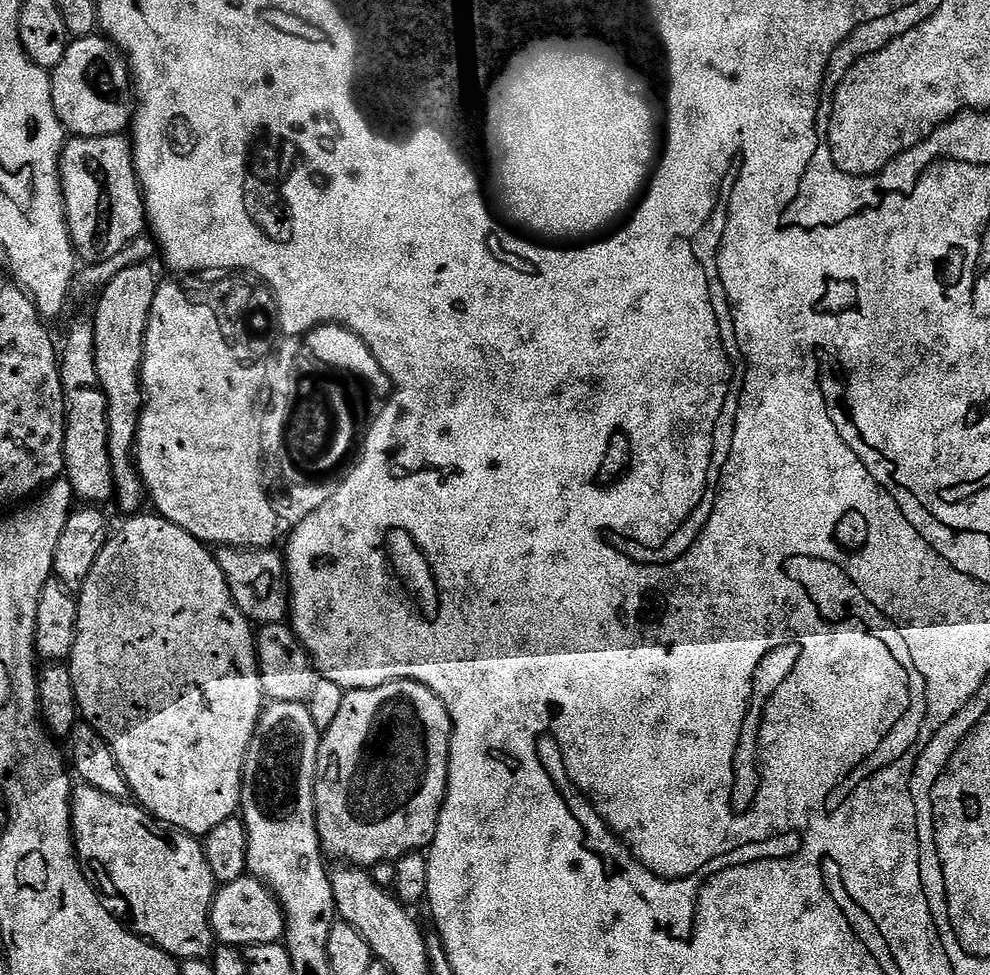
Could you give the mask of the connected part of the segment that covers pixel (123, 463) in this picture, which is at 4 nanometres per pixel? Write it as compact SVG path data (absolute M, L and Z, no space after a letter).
M151 263L126 266L114 278L108 280L100 294L100 301L96 304L96 316L91 319L94 326L94 350L96 365L98 366L98 382L102 382L102 390L106 394L108 403L108 425L110 426L110 462L112 463L112 477L116 483L114 493L115 503L120 503L124 514L136 514L146 504L146 489L140 471L136 468L136 435L140 425L140 413L144 411L144 389L142 387L141 368L144 365L144 335L150 322L150 310L154 306L156 297L156 283L158 275Z

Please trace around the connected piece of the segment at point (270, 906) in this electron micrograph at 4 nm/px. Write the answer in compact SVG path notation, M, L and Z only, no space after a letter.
M246 874L238 882L230 882L217 887L216 896L212 899L212 935L221 945L232 945L238 949L249 948L252 944L274 944L284 939L284 912L273 894L261 880Z

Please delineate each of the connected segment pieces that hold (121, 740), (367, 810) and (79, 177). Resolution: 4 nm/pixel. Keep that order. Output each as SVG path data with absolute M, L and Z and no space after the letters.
M136 514L125 519L128 521L109 535L106 546L102 546L102 554L98 554L98 562L94 562L94 570L90 570L90 578L86 578L78 590L76 641L70 657L76 707L79 715L110 746L114 758L118 758L118 766L135 803L149 816L155 816L161 824L203 838L210 830L214 830L214 826L233 819L240 810L246 754L266 707L260 663L256 657L256 632L253 622L242 614L242 610L238 610L230 594L226 574L222 574L222 566L218 566L209 545L159 514L144 515Z
M389 680L389 681L388 681L388 683L386 683L386 684L383 684L383 685L382 685L382 686L378 686L378 687L377 687L377 688L354 688L354 689L351 689L351 690L348 690L348 691L345 691L345 693L344 693L344 697L343 697L343 698L342 698L342 707L341 707L341 709L340 709L340 713L338 713L338 718L334 718L334 726L330 726L330 730L326 730L326 731L325 731L325 732L324 732L324 733L323 733L323 734L322 734L322 735L321 735L321 738L320 738L320 749L319 749L319 750L318 750L318 762L317 762L317 763L316 763L316 825L317 825L317 826L318 826L318 838L319 838L319 839L320 839L320 846L321 846L321 849L322 849L322 851L323 851L323 853L324 853L324 855L325 855L325 857L327 857L327 859L328 859L328 860L329 860L329 861L332 861L332 860L340 860L340 861L336 861L336 862L343 862L343 863L344 863L344 864L345 864L345 865L348 865L348 866L355 866L355 867L357 867L357 868L359 868L359 869L361 869L361 870L370 870L370 869L371 869L371 868L373 868L373 866L374 866L374 865L375 865L375 864L390 864L390 863L393 863L393 862L395 862L395 861L397 861L397 860L400 860L400 859L402 859L402 858L403 858L403 857L404 857L404 856L411 856L411 855L413 855L413 854L416 854L416 853L419 853L419 852L420 852L420 851L421 851L421 850L424 850L424 849L427 849L427 848L428 848L428 847L429 847L429 845L431 845L431 843L432 843L432 840L433 840L433 839L434 839L434 837L436 837L436 831L437 831L437 830L438 830L438 822L439 822L439 821L440 821L440 811L441 811L441 810L442 810L442 806L443 806L443 805L444 805L444 797L445 797L445 796L447 796L447 794L448 794L448 759L449 759L449 758L450 758L450 746L451 746L451 745L452 745L452 719L451 719L451 718L450 718L450 714L449 714L449 713L448 713L448 711L447 711L447 710L446 710L446 706L445 706L445 705L444 705L444 703L443 703L443 702L442 702L442 698L438 698L438 694L434 694L434 690L430 690L430 689L429 689L429 688L427 688L427 687L426 687L426 686L422 686L422 685L421 685L421 684L419 684L419 683L418 683L418 682L414 682L414 681L413 681L413 680Z
M127 135L72 136L71 139L65 143L64 152L60 155L60 185L62 186L62 194L64 195L64 213L68 219L68 229L72 235L72 244L76 247L77 257L79 257L83 263L85 260L85 265L91 266L106 262L110 258L114 258L114 254L126 250L126 246L130 246L130 242L134 242L134 238L145 235L146 211L144 208L144 193L140 187L140 179L136 176L136 163L132 157L132 141Z

